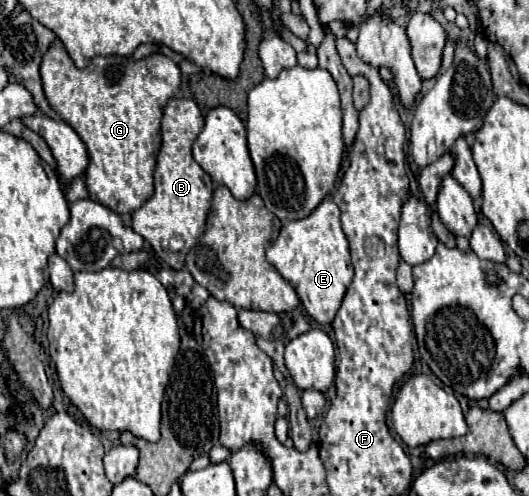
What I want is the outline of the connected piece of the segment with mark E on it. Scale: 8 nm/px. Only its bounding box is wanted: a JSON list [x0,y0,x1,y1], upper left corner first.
[266,198,354,324]

